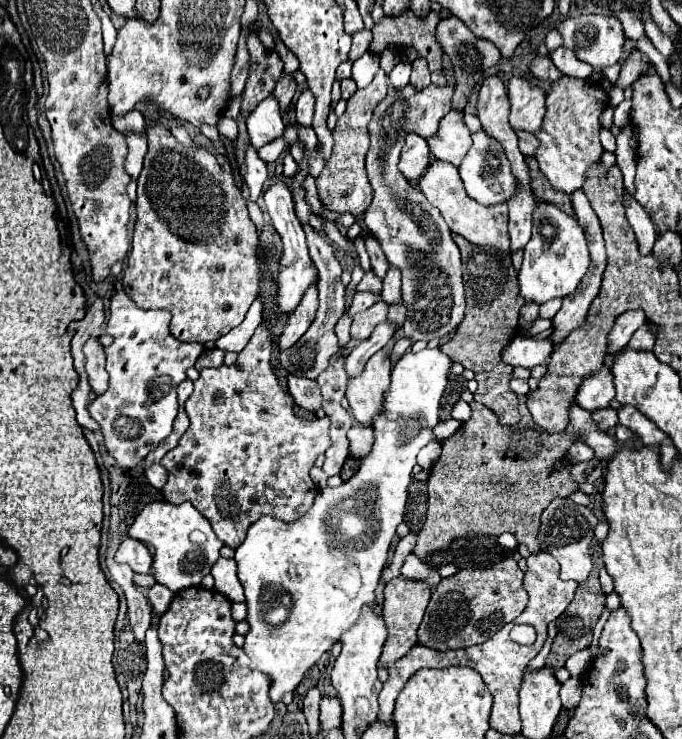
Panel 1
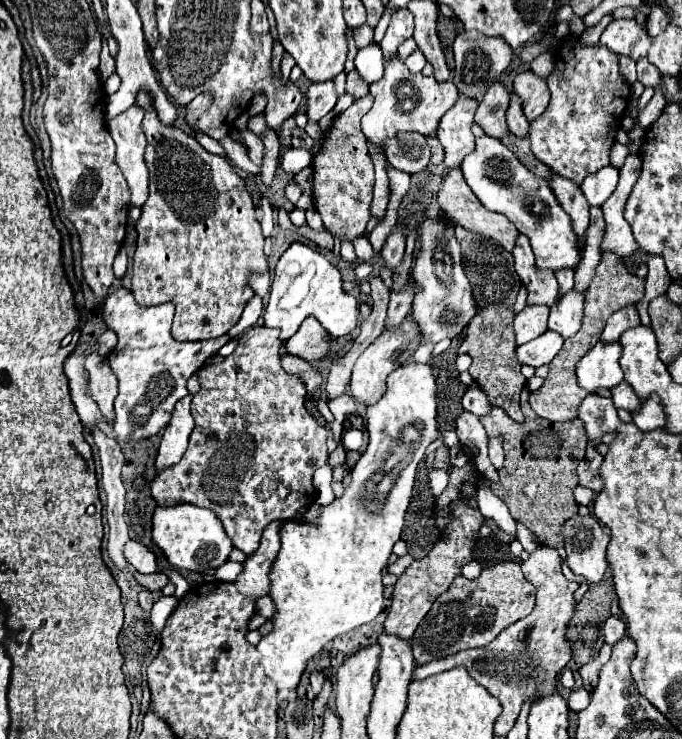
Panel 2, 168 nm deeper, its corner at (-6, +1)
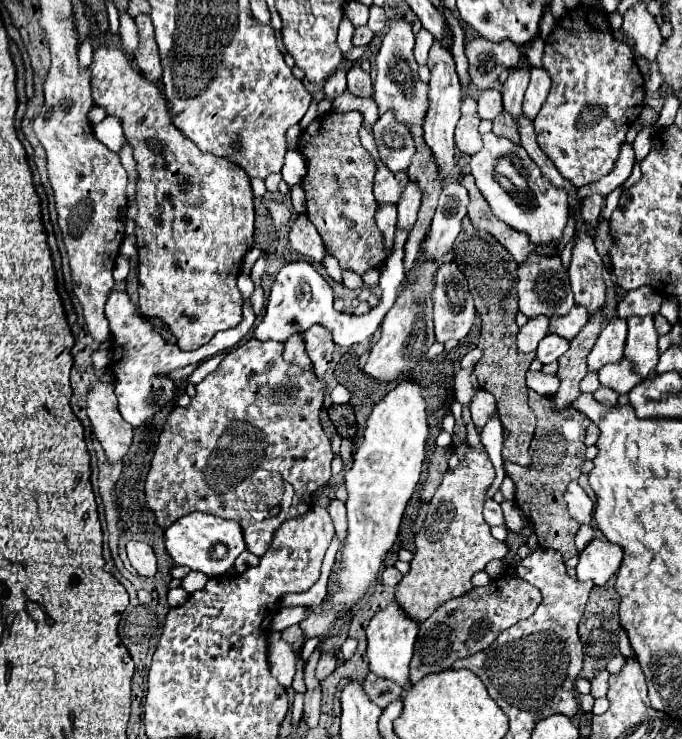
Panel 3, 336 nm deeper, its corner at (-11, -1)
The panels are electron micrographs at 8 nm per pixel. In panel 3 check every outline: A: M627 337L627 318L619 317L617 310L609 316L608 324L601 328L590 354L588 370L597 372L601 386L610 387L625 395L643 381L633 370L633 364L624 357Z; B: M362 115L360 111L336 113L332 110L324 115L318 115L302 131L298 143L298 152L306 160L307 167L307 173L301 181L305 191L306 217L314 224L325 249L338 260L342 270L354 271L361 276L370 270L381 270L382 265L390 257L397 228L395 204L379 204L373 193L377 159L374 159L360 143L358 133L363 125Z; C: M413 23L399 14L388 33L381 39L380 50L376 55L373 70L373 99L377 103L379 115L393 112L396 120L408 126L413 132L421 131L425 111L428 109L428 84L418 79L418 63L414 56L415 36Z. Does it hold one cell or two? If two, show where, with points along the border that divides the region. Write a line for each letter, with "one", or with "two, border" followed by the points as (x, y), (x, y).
A: two, border (623, 356), (619, 361), (604, 364), (597, 372)
B: two, border (379, 204), (374, 214), (374, 220), (383, 235), (384, 245), (390, 249)
C: one

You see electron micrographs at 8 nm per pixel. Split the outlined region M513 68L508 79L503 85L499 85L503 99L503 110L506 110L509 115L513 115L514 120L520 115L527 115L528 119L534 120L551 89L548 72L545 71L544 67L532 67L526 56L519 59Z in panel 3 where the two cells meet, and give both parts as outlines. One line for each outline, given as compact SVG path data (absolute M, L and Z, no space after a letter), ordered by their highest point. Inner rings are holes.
M523 56L513 68L508 75L508 79L503 85L499 85L499 89L503 99L503 110L506 110L509 115L513 115L515 120L517 116L523 115L524 94L526 88L528 88L533 67L527 57Z
M533 67L530 74L530 82L524 94L522 105L523 115L534 120L544 105L545 99L551 89L551 80L544 67Z

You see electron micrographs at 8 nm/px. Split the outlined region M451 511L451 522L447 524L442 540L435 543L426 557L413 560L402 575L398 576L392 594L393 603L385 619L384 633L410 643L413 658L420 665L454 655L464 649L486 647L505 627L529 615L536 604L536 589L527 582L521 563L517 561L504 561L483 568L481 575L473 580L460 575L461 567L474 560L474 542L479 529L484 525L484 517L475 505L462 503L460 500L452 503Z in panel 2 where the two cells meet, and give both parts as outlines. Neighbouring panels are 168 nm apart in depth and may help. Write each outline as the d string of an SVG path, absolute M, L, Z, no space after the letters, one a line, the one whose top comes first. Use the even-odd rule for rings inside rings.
M460 500L452 503L451 511L451 522L447 524L442 540L435 543L426 557L413 560L402 575L398 576L392 594L393 603L385 619L384 633L411 643L413 634L431 610L435 600L449 589L453 580L460 574L461 567L474 560L474 542L477 540L479 529L484 525L484 517L475 505L462 503Z
M504 561L491 567L482 569L477 579L467 579L457 575L447 591L435 600L431 610L421 621L411 640L412 655L416 664L423 665L434 659L442 659L454 655L459 651L471 648L481 648L489 645L505 627L516 623L519 619L529 615L536 604L536 589L524 577L521 563L517 561Z

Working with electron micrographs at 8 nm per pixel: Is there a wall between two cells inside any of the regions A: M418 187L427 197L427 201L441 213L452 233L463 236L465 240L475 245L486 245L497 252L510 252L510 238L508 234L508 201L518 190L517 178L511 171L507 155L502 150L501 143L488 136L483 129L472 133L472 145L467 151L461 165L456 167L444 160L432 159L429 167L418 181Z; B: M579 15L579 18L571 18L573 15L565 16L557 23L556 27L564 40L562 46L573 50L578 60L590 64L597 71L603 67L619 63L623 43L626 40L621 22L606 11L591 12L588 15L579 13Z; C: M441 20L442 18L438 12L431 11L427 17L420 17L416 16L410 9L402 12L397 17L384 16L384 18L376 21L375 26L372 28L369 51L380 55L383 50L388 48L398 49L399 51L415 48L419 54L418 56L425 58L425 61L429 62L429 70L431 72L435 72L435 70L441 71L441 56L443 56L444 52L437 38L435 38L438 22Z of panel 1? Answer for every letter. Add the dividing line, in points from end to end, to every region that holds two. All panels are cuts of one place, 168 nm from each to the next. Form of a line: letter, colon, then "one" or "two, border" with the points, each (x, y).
A: two, border (458, 167), (458, 176), (464, 190), (474, 200), (484, 205), (507, 203)
B: one
C: one

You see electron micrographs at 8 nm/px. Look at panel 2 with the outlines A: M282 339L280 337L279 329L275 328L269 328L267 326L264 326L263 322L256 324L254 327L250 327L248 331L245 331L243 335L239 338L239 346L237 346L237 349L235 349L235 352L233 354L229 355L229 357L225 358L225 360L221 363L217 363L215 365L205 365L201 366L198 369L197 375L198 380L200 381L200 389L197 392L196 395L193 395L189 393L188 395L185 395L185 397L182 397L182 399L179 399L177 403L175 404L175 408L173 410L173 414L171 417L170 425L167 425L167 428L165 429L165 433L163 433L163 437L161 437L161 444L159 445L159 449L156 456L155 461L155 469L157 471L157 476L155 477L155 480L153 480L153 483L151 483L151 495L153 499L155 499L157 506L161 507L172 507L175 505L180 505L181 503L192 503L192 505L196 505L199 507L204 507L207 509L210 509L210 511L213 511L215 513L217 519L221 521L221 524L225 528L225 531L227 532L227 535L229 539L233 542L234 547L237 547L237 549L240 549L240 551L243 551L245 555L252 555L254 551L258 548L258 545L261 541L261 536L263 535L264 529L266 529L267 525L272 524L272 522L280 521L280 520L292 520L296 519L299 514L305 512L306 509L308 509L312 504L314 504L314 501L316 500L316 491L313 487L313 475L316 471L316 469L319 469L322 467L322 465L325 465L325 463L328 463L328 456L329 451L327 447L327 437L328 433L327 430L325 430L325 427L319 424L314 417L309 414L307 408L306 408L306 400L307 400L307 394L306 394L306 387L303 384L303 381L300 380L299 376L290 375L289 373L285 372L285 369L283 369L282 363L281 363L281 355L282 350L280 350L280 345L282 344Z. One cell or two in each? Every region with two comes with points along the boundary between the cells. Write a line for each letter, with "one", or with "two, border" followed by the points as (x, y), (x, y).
A: two, border (193, 397), (189, 408), (194, 426), (188, 437), (188, 445), (177, 462), (157, 473)

